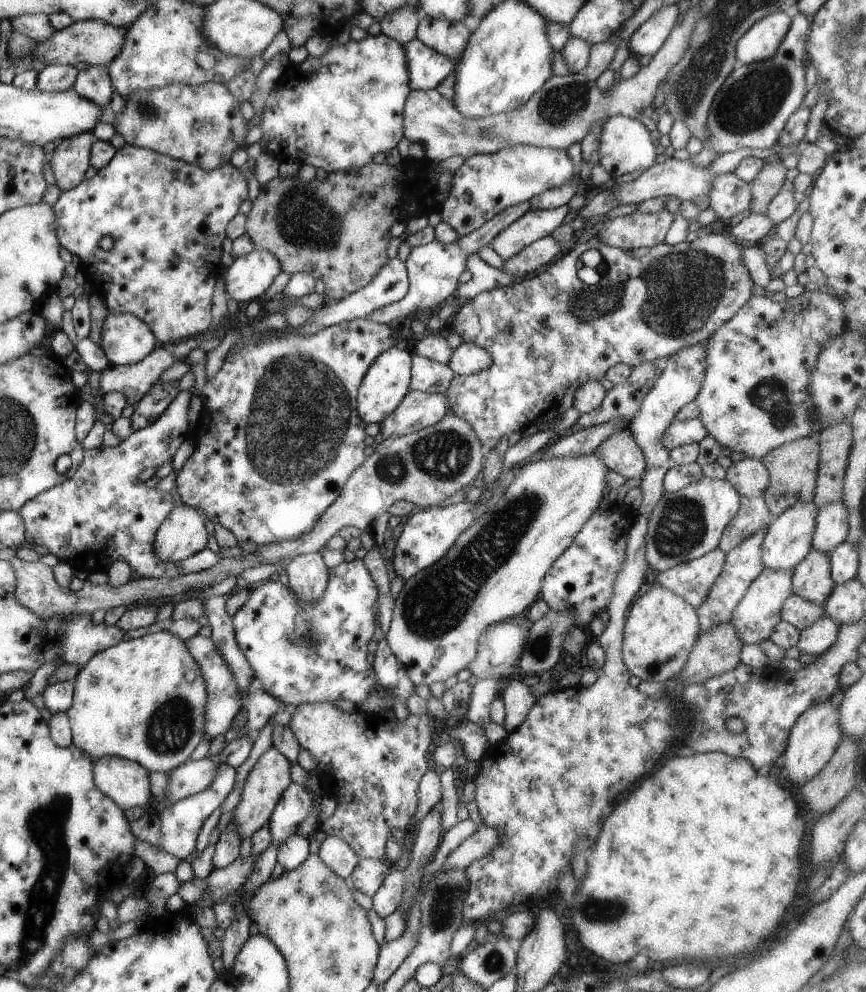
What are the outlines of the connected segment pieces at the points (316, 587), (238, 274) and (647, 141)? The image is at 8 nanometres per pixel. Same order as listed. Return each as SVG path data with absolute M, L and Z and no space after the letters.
M318 551L294 557L293 560L290 560L290 564L286 566L285 572L289 577L289 588L304 602L315 602L327 588L329 569Z
M255 248L249 254L229 258L225 272L227 296L238 303L260 301L281 272L277 257L264 250Z
M615 115L606 120L601 135L601 162L602 166L612 176L612 181L622 175L634 171L646 171L656 163L658 153L657 138L647 126L643 118Z

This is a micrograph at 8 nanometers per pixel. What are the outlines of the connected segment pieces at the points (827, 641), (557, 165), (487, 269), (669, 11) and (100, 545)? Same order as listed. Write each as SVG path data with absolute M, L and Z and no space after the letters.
M823 616L801 632L797 647L802 654L807 653L816 658L834 645L840 630L841 626L834 620Z
M516 144L494 153L471 155L453 173L446 201L437 211L460 237L513 205L530 201L545 190L566 185L576 178L576 166L566 149Z
M472 253L469 258L466 258L465 268L472 274L472 277L468 283L459 284L456 290L456 297L461 300L470 300L483 291L495 287L506 287L523 278L503 269L493 268L490 264L486 264L478 253Z
M678 3L660 8L631 36L630 49L646 60L654 57L677 26L680 15Z
M187 389L180 391L155 424L134 431L127 440L121 441L115 448L101 445L100 448L93 450L82 450L82 463L69 480L42 491L20 508L19 514L25 523L25 545L29 547L45 546L51 554L58 558L59 562L66 562L83 576L101 571L107 573L111 565L118 560L124 560L130 566L133 579L175 578L198 573L217 564L221 558L208 548L179 562L162 561L157 558L153 550L155 535L175 506L173 494L172 492L161 492L158 488L146 488L145 483L139 480L140 473L146 468L172 462L179 447L189 440L193 431L188 420L191 396L192 394Z

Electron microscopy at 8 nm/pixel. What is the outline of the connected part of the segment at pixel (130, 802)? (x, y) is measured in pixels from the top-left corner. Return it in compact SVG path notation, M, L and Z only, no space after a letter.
M105 755L93 762L94 785L105 796L114 800L122 810L135 807L152 809L154 799L151 794L148 774L149 772L144 766L118 756Z

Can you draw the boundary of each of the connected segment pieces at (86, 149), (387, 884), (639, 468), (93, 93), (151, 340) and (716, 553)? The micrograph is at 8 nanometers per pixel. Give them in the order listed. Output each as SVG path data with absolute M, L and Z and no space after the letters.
M90 130L62 139L60 145L56 146L50 164L52 165L52 171L54 171L57 180L57 186L60 187L61 191L68 191L69 189L75 188L85 180L85 173L91 166L90 158L92 146L96 141L97 139L93 134L93 130Z
M393 869L384 878L380 888L372 896L373 909L379 917L386 919L392 912L395 912L399 908L403 883L403 872Z
M627 429L610 436L596 452L610 470L626 480L641 478L644 475L647 463L642 450L635 444Z
M90 66L79 72L73 90L84 99L90 100L102 110L110 104L114 88L108 70L104 66Z
M109 312L101 332L101 348L111 365L132 365L149 356L157 341L141 319Z
M716 548L701 558L660 571L657 583L698 608L706 599L714 580L718 579L724 562L725 553Z

